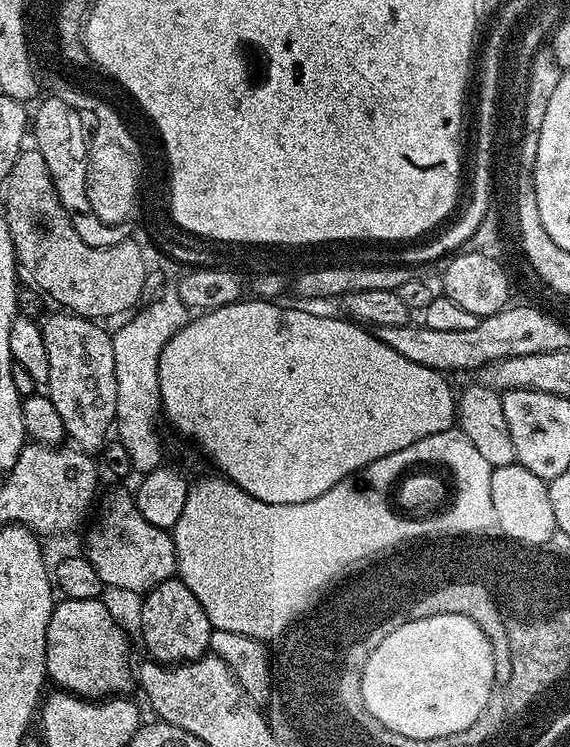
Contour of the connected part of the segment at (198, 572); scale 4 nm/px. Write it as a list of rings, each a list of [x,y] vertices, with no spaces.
[[[386,454],[386,458],[378,458],[360,469],[354,478],[338,482],[333,488],[326,490],[326,494],[322,494],[318,498],[310,498],[310,502],[302,502],[301,504],[271,504],[270,502],[262,502],[258,498],[246,494],[227,478],[200,480],[197,484],[195,482],[189,487],[188,497],[182,509],[181,517],[178,518],[176,526],[170,532],[173,542],[176,544],[176,567],[179,579],[183,580],[184,585],[190,590],[190,594],[194,594],[194,598],[198,598],[198,602],[202,602],[202,610],[206,610],[206,618],[210,618],[215,631],[230,630],[234,634],[242,634],[243,636],[259,640],[261,636],[272,636],[272,632],[280,632],[280,628],[284,628],[284,624],[288,624],[288,616],[292,616],[292,612],[300,612],[300,608],[304,608],[304,604],[308,604],[308,600],[312,600],[312,596],[316,596],[316,588],[320,588],[320,584],[328,584],[328,580],[332,580],[332,576],[336,576],[336,572],[340,572],[340,568],[344,568],[344,564],[356,560],[356,556],[368,556],[368,552],[372,552],[372,548],[380,548],[381,546],[392,544],[396,540],[400,540],[400,536],[404,536],[404,532],[481,528],[488,520],[488,498],[484,498],[482,494],[476,494],[476,498],[474,496],[454,496],[454,502],[462,502],[462,504],[468,504],[472,508],[470,508],[470,512],[464,518],[454,518],[452,522],[436,520],[436,524],[423,524],[419,518],[404,520],[405,518],[389,514],[388,504],[384,504],[384,488],[388,488],[388,480],[392,480],[392,476],[396,476],[394,454]]]

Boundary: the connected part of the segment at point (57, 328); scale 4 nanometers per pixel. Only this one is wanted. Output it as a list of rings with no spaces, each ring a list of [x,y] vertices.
[[[56,310],[53,316],[39,321],[42,342],[46,342],[46,358],[50,358],[46,395],[62,417],[67,439],[89,454],[103,449],[109,439],[108,430],[110,434],[116,420],[118,389],[112,332],[100,324],[103,323],[87,316],[74,316],[67,310]]]

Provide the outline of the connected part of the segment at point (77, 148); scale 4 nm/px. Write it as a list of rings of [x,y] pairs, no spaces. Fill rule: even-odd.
[[[52,98],[52,104],[47,104],[45,99],[37,103],[36,116],[30,120],[31,135],[36,135],[34,147],[36,151],[46,158],[46,167],[50,170],[50,178],[54,178],[54,190],[58,190],[58,202],[62,202],[62,210],[70,218],[70,226],[78,233],[78,238],[86,242],[86,246],[98,246],[105,248],[111,244],[120,244],[126,239],[123,227],[112,227],[106,222],[100,221],[90,208],[84,189],[84,175],[87,170],[88,153],[84,151],[84,140],[80,140],[80,120],[64,108],[64,104],[56,104]]]

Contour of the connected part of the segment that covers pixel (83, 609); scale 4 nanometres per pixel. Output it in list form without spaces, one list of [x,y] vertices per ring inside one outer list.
[[[61,599],[53,607],[46,630],[47,679],[51,683],[53,680],[57,689],[89,700],[127,693],[128,683],[134,680],[134,664],[132,668],[128,661],[128,640],[102,601]]]

